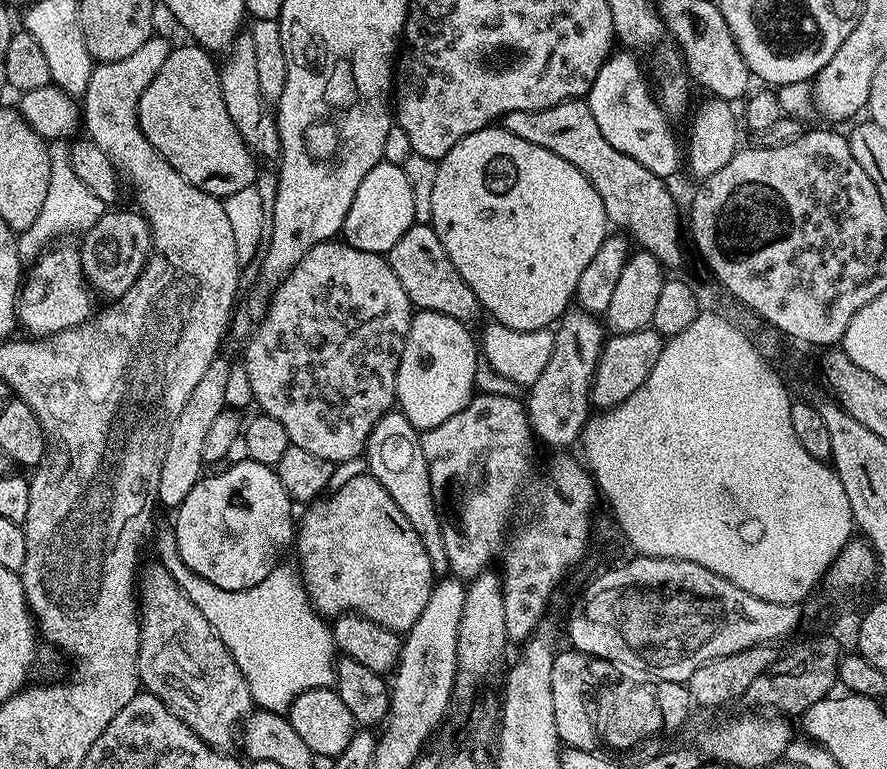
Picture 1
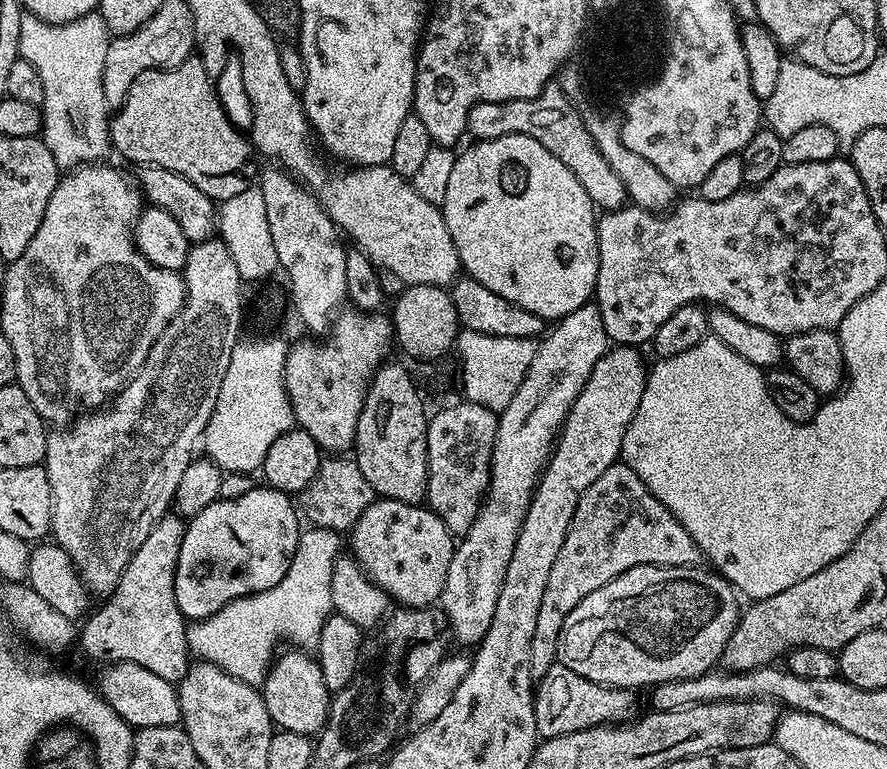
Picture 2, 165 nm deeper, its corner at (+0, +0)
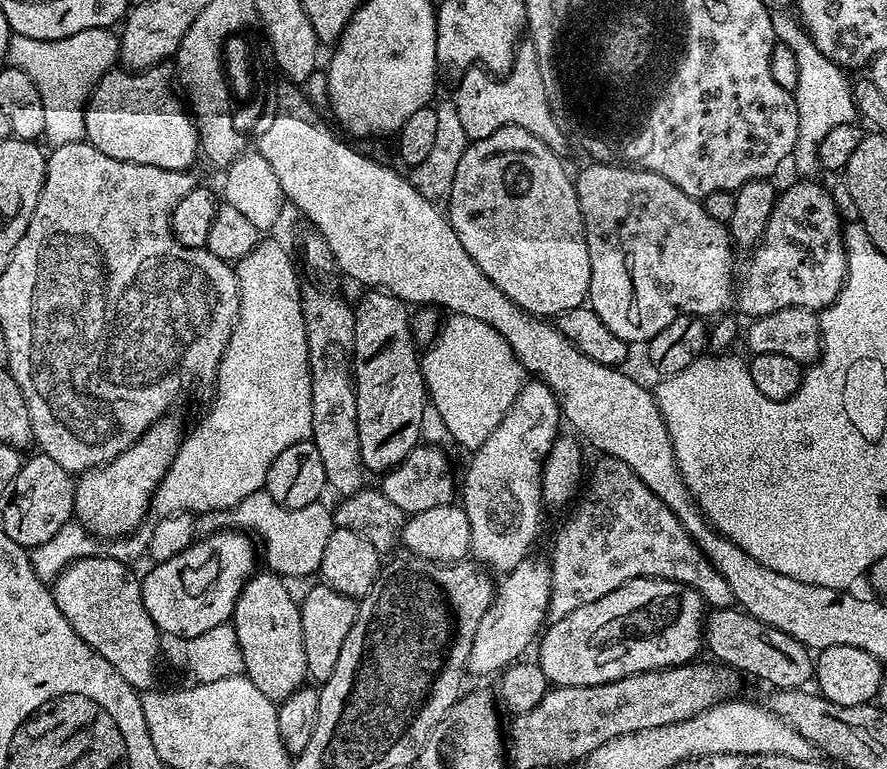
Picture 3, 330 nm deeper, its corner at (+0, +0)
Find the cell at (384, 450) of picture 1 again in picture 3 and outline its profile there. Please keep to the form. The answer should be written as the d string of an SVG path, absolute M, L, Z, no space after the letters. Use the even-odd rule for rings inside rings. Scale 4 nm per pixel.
M368 290L360 301L355 301L354 311L354 383L356 385L356 430L360 460L369 473L383 474L395 468L421 443L419 426L422 408L426 401L422 360L416 351L409 324L410 312L404 301L388 292Z

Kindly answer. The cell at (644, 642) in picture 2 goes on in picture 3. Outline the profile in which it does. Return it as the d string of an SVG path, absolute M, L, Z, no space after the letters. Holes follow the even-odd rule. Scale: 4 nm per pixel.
M640 576L637 580L628 580L622 586L618 586L618 590L610 590L610 594L606 594L602 598L598 598L589 604L578 606L578 610L571 612L566 618L551 621L543 629L542 635L539 637L540 657L538 663L540 668L546 674L549 682L556 686L569 688L570 686L598 686L606 682L614 682L621 680L627 676L633 676L639 672L659 672L662 668L676 668L680 664L690 664L697 659L696 656L700 650L702 652L702 631L705 624L706 605L700 593L695 588L690 588L685 584L679 584L673 580L653 580L651 576Z

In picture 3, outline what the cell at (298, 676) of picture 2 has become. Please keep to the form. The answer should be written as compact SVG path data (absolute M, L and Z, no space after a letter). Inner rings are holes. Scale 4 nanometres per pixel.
M263 570L264 572L257 571L255 574L248 577L244 583L244 589L240 592L240 597L236 599L236 609L232 611L232 619L230 621L235 634L236 641L240 647L240 663L242 665L243 675L250 678L250 682L254 682L254 686L258 686L258 690L262 690L262 694L266 694L266 698L270 698L273 702L285 700L290 694L294 694L306 680L308 676L308 667L306 666L306 650L304 649L304 639L302 638L302 618L300 617L300 605L288 593L288 588L283 579L271 570Z

